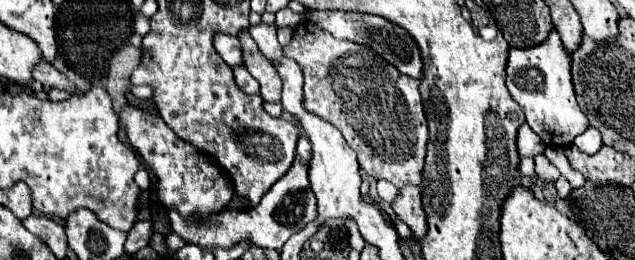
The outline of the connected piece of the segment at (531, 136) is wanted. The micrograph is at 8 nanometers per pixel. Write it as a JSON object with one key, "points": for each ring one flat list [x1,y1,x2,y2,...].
{"points":[[525,123,525,125,521,125,521,129,519,129,517,147,519,147,519,155,521,155,521,157,525,157,525,155,535,157,535,155,543,153,545,143,543,143,543,141,527,127,527,123]]}

